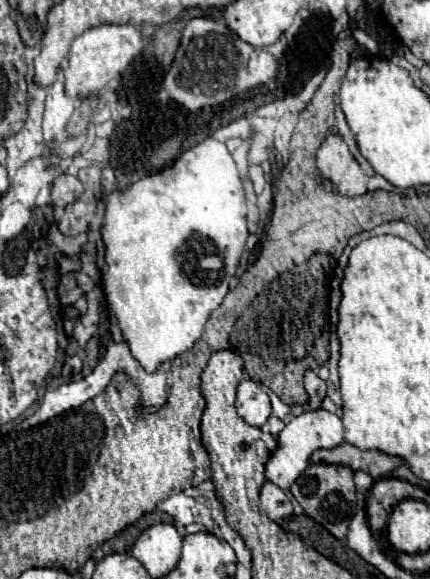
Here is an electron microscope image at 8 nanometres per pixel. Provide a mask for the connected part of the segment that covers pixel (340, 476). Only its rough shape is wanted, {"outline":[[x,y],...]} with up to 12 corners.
{"outline":[[313,463],[291,485],[337,539],[355,515],[351,467]]}

